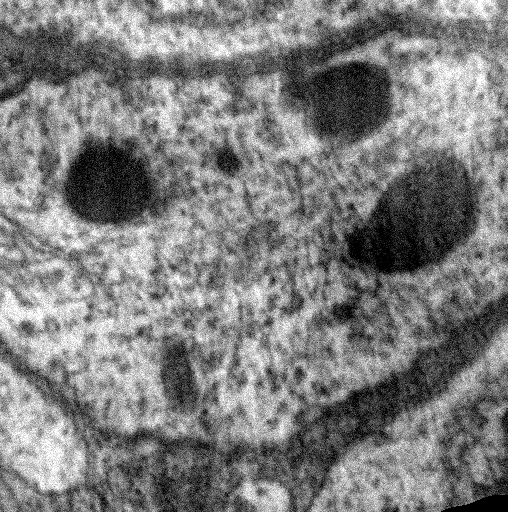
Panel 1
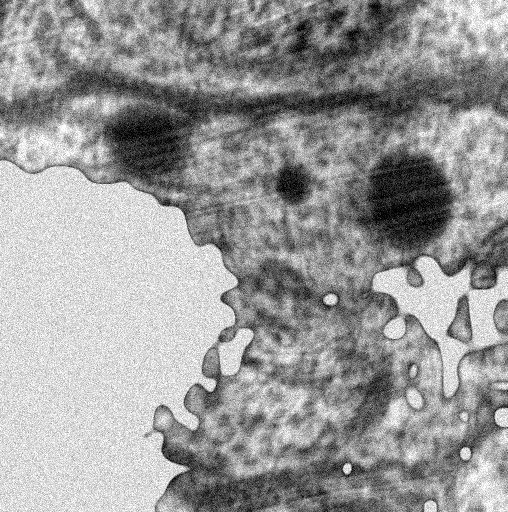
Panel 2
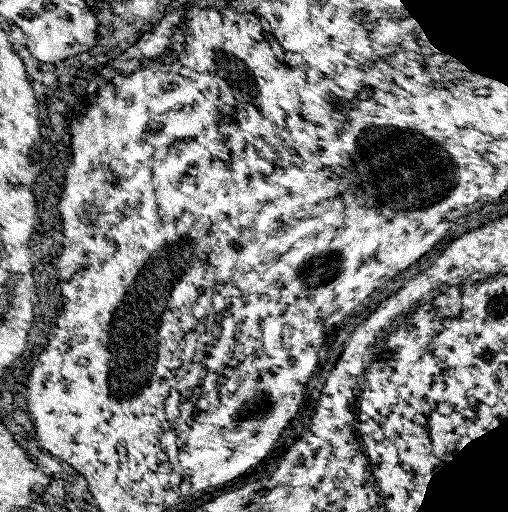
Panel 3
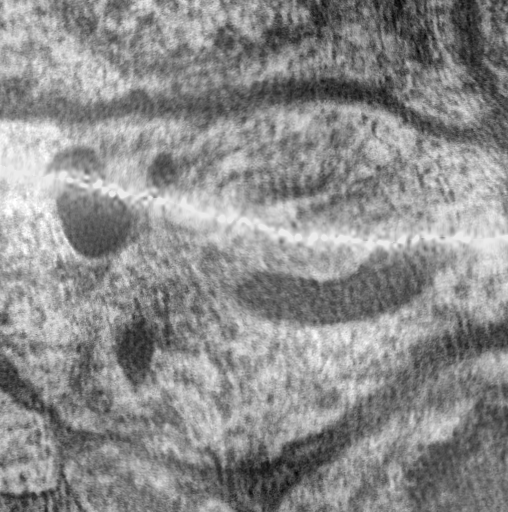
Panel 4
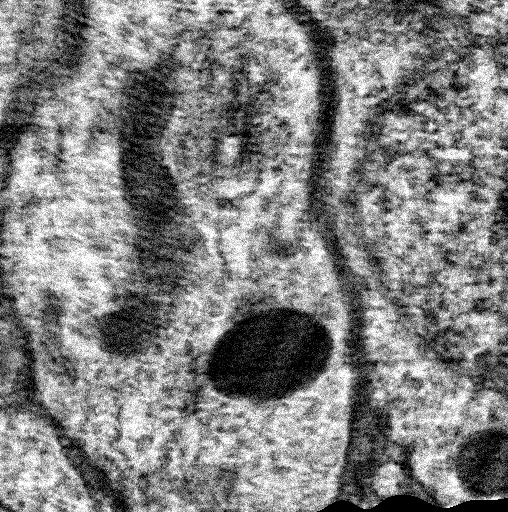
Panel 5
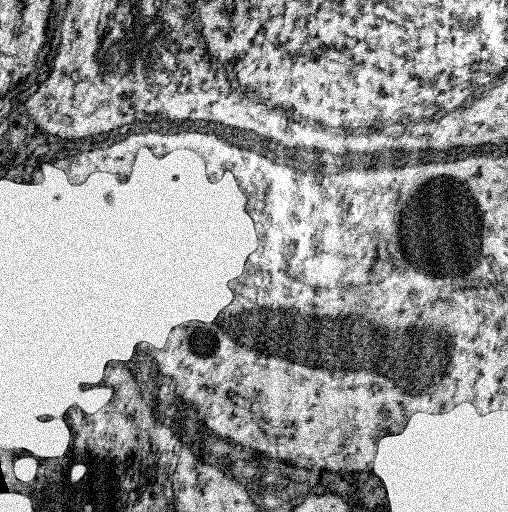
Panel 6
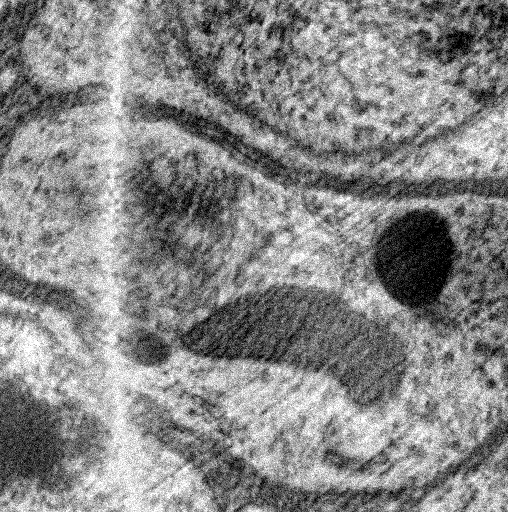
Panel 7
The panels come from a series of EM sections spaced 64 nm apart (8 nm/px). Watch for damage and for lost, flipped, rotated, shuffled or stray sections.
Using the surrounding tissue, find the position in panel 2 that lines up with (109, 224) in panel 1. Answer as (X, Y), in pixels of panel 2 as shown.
(416, 241)

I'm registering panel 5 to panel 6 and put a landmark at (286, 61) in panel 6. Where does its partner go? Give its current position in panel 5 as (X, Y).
(407, 161)

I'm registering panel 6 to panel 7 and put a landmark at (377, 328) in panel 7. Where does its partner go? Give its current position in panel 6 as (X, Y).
(420, 317)

